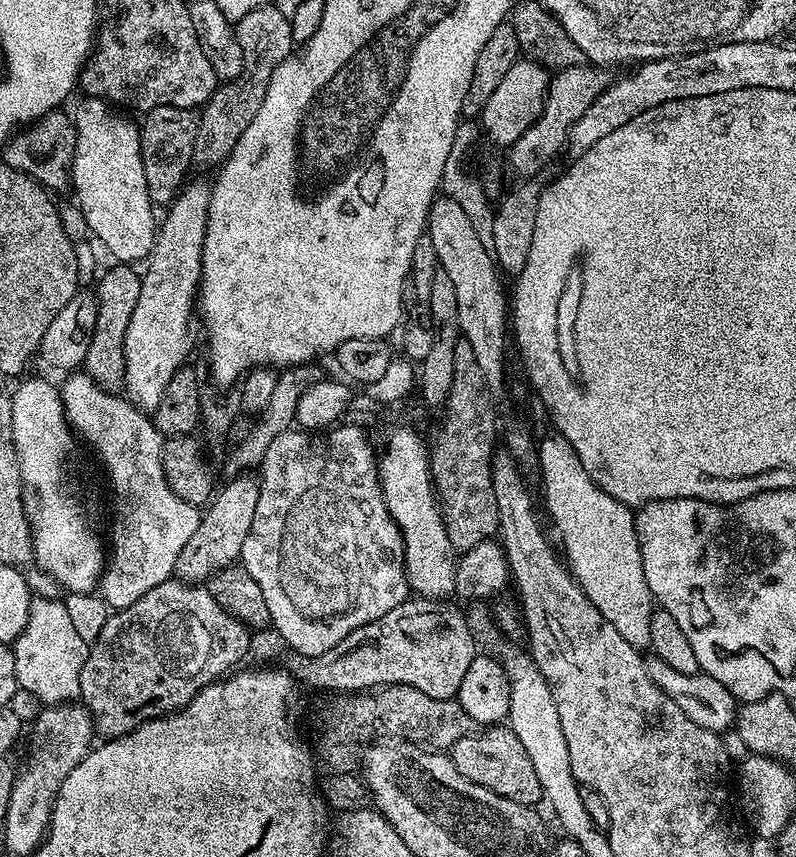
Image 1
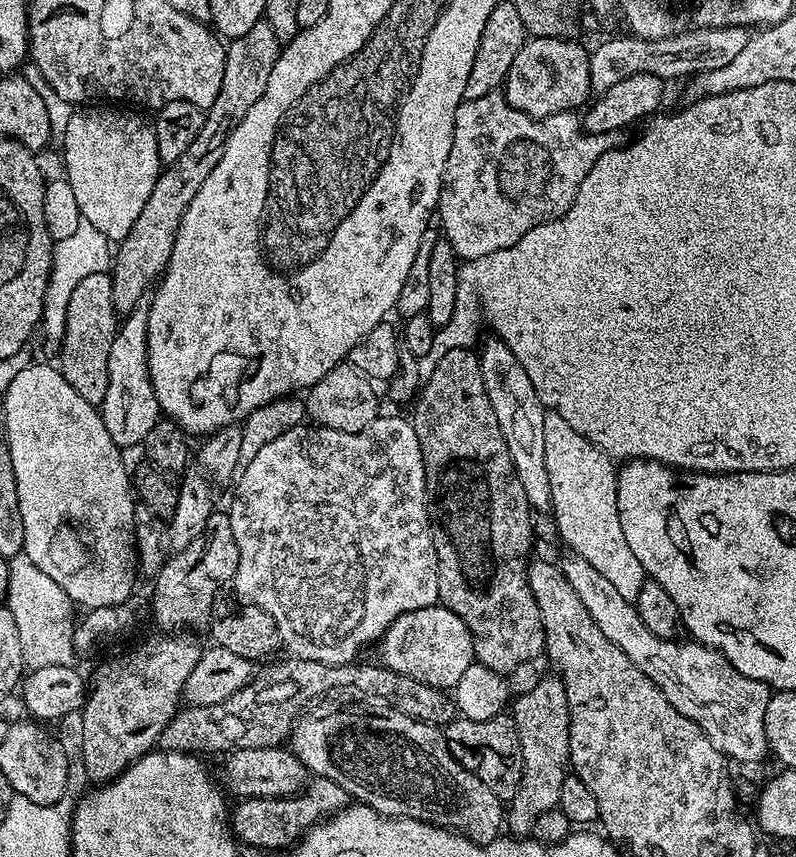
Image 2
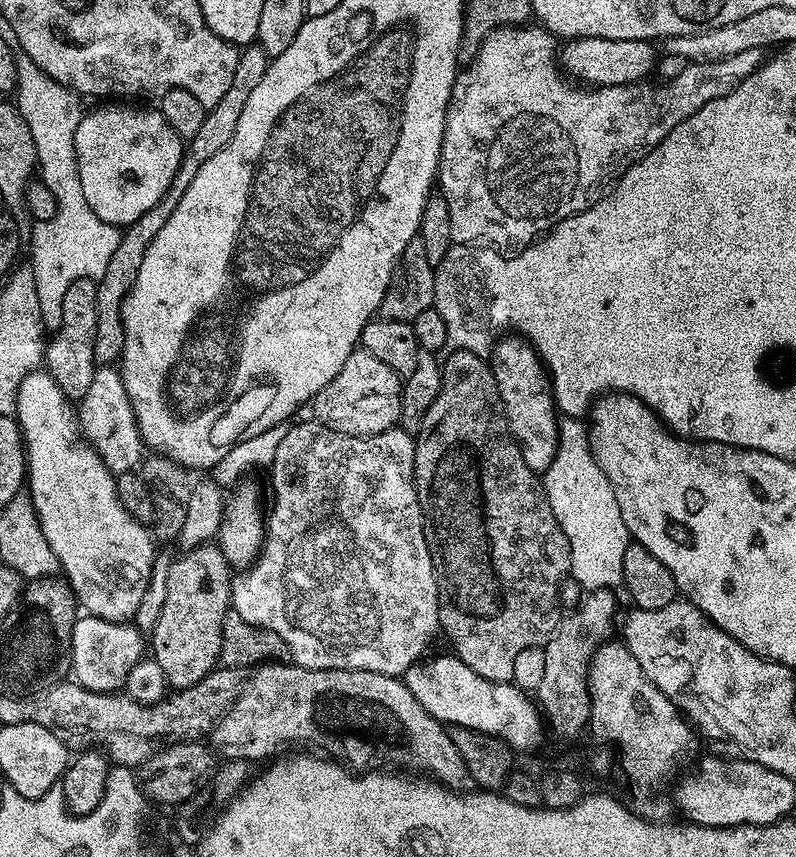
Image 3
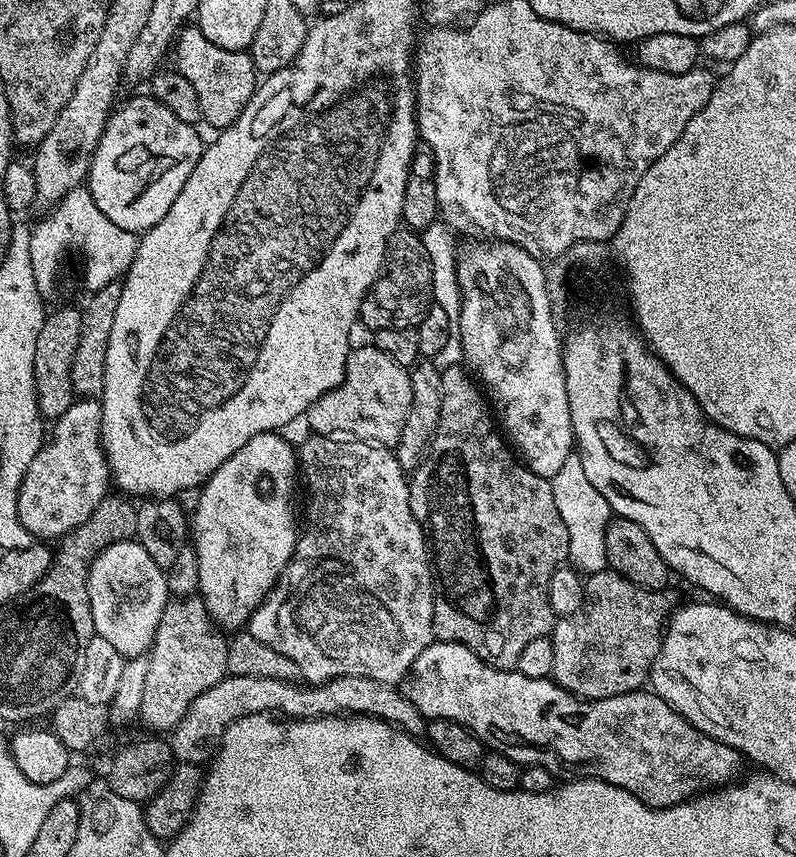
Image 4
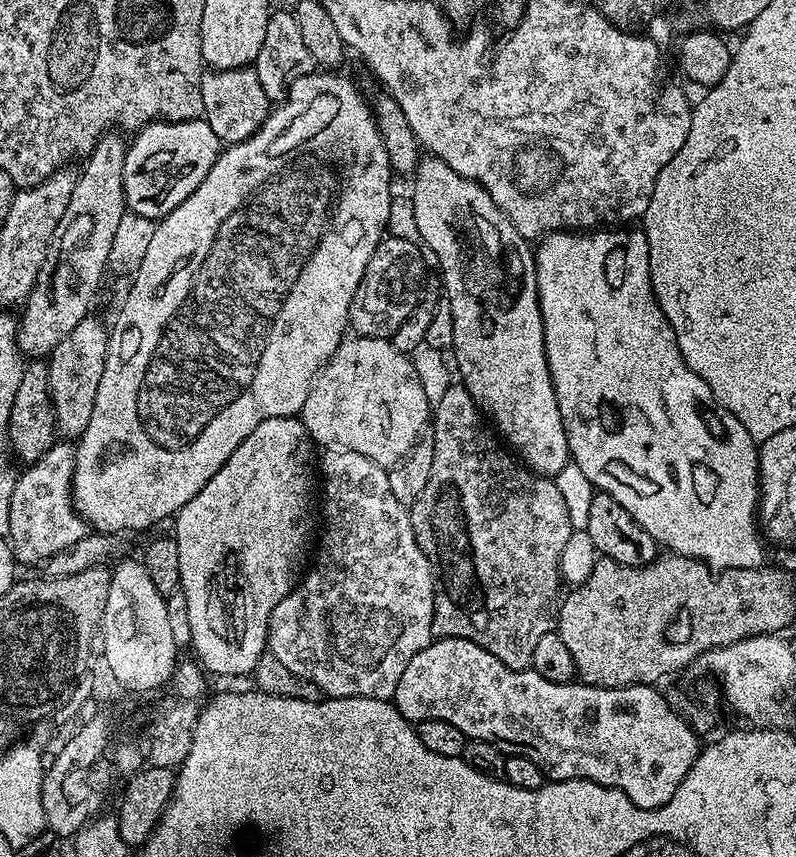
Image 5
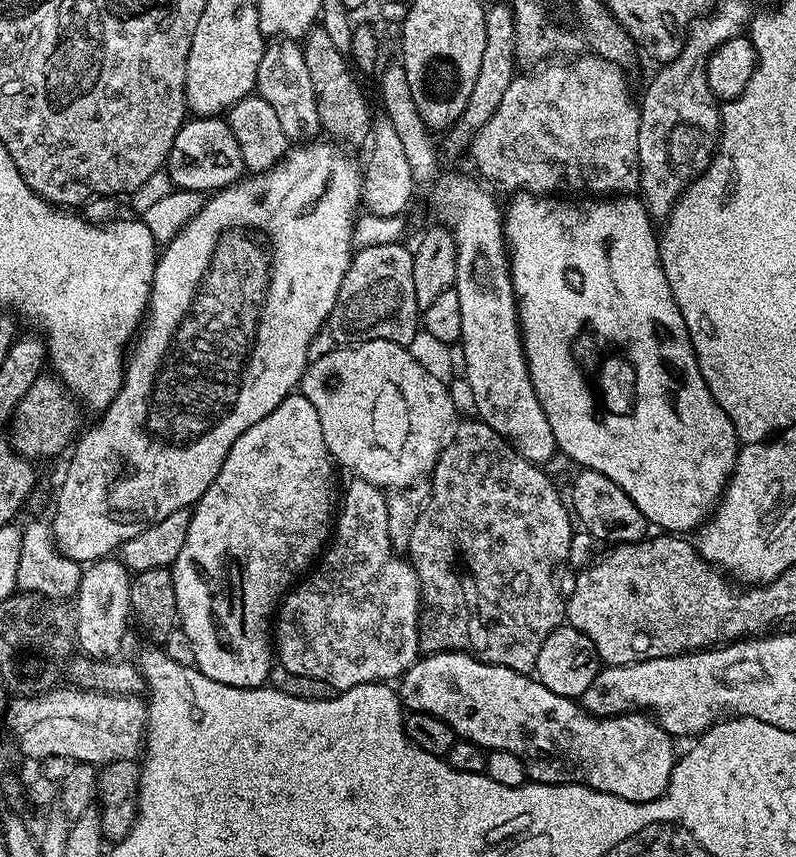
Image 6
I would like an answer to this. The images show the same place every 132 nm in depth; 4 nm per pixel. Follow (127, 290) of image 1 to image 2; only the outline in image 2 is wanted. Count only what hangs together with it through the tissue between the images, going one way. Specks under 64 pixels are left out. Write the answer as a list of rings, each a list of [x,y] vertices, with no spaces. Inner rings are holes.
[[[108,272],[90,274],[74,286],[66,306],[66,334],[60,344],[58,367],[61,374],[86,398],[86,402],[99,406],[106,398],[106,385],[110,383],[110,346],[118,327],[118,313],[114,310],[114,286]]]

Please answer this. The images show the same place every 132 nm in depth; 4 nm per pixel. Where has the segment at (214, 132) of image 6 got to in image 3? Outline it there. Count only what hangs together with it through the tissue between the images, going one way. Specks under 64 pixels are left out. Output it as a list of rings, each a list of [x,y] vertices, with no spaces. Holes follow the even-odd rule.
[[[128,102],[105,104],[108,104],[105,108],[85,111],[80,117],[74,134],[76,169],[90,210],[102,222],[127,226],[142,218],[166,194],[186,144],[174,125],[155,107],[131,108]]]

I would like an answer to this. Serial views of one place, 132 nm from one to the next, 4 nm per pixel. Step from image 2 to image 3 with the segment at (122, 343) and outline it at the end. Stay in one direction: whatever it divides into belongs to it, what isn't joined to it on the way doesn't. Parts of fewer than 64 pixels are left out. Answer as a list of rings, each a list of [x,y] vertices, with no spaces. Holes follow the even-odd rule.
[[[97,367],[90,390],[86,390],[84,397],[78,401],[78,419],[84,439],[92,445],[112,473],[135,472],[139,469],[146,455],[146,445],[140,436],[130,394],[126,394],[119,367]]]

